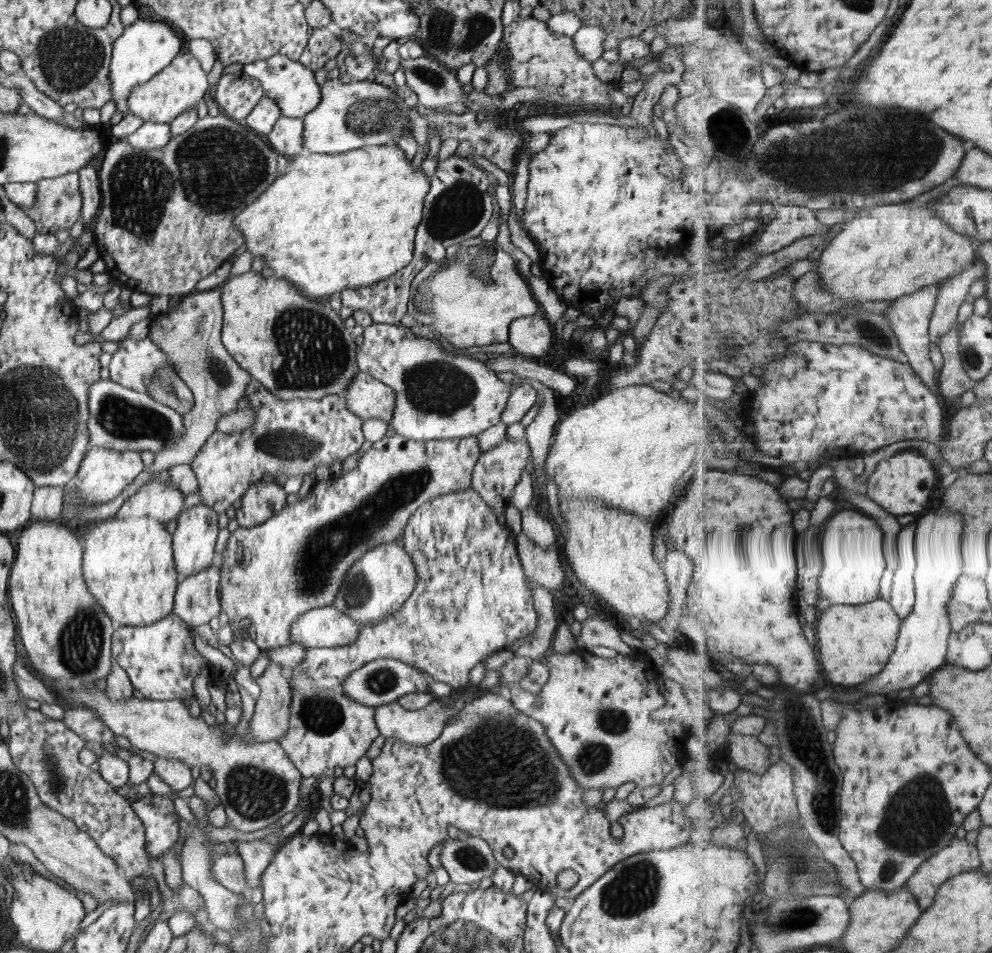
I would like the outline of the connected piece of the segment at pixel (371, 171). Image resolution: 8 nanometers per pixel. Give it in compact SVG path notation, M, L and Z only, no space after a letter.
M396 142L366 145L340 154L298 154L289 159L286 171L274 184L236 216L234 226L243 234L247 250L255 257L264 256L268 268L274 271L273 276L264 278L290 280L308 298L316 296L318 300L346 289L370 287L412 260L424 199L431 186L422 169L413 169L410 162Z

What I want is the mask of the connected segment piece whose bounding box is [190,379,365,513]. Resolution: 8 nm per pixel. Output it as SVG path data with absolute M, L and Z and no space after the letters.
M252 379L248 383L245 396L249 398L251 407L255 410L254 425L250 425L240 434L215 431L190 464L199 484L202 502L217 513L226 512L252 485L259 484L264 474L276 478L278 473L286 473L289 477L313 473L318 464L330 465L337 459L343 461L364 444L365 436L361 430L363 421L347 408L347 391L337 395L326 395L320 400L282 400L260 382Z

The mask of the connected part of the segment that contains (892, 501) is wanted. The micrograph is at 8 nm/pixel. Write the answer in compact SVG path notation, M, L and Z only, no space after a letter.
M910 449L898 452L893 457L883 460L871 474L869 481L869 495L883 504L894 514L918 514L924 512L928 502L932 500L936 486L938 486L938 467L922 453Z

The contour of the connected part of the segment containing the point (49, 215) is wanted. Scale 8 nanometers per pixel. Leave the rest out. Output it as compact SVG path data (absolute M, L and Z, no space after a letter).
M71 172L39 180L36 184L35 206L22 210L36 223L37 234L54 235L58 230L70 230L80 218L83 207L79 174Z

